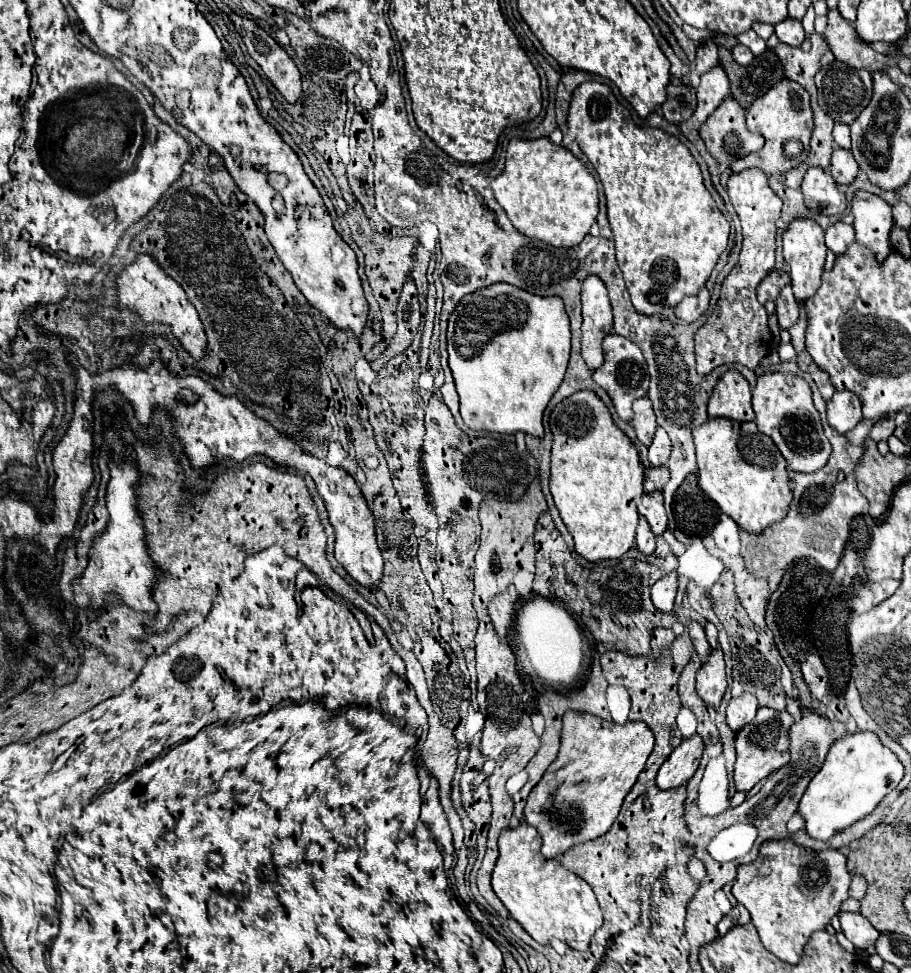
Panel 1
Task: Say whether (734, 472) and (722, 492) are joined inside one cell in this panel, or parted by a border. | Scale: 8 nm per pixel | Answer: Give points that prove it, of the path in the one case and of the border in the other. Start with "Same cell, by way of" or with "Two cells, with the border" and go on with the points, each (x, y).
Same cell, by way of (737, 488)

